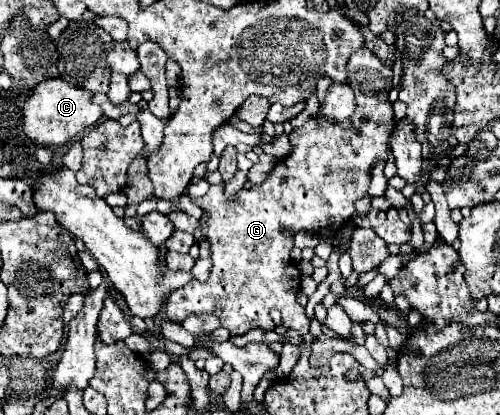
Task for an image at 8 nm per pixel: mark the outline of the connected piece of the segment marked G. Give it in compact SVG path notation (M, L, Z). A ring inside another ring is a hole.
M368 48L354 52L346 68L348 84L356 94L356 110L348 120L332 123L320 116L308 120L304 126L292 130L292 154L286 160L280 160L262 184L256 184L250 190L238 190L232 202L224 198L224 184L210 186L208 194L196 200L196 204L210 214L206 238L210 242L214 264L206 282L192 280L188 282L188 286L182 286L168 296L166 314L170 320L184 320L188 314L214 314L220 320L220 326L228 328L234 336L244 334L252 328L274 330L270 310L278 308L282 314L282 324L286 328L298 330L300 336L308 334L310 320L306 318L304 308L296 302L296 292L300 290L300 272L290 260L292 234L298 230L308 230L318 236L332 236L348 218L356 214L354 202L368 194L370 170L374 160L388 158L388 138L394 128L392 104L388 102L388 90L392 88L392 68L382 64Z

